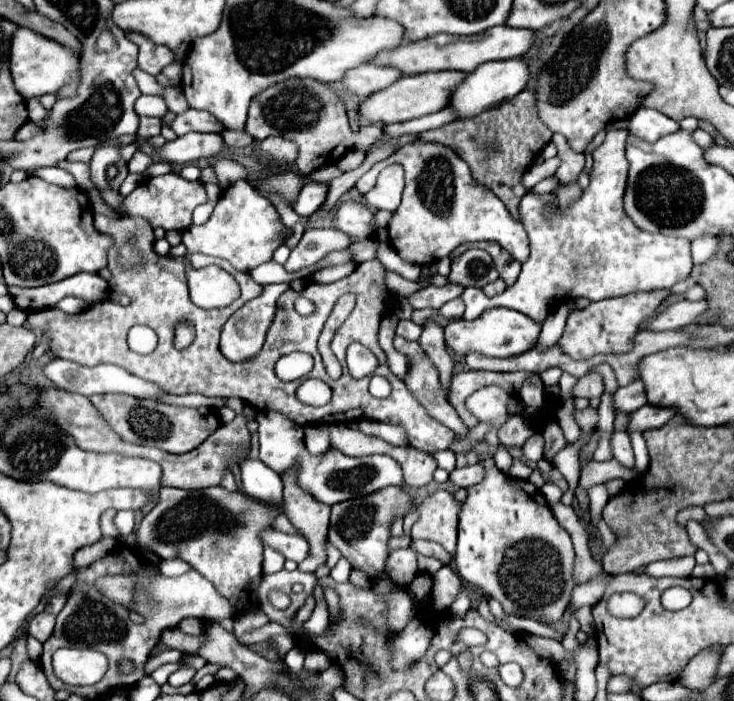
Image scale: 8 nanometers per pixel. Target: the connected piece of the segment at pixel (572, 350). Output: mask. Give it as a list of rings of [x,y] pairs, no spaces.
[[[653,290],[653,292],[635,292],[623,298],[607,298],[599,302],[591,302],[583,310],[575,310],[567,318],[567,326],[559,340],[559,346],[571,358],[589,358],[603,352],[627,352],[633,346],[633,336],[639,330],[639,324],[655,312],[661,300],[667,298],[667,290]]]

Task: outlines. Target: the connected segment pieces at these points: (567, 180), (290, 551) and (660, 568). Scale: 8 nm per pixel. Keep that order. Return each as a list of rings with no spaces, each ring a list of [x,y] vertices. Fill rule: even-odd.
[[[553,134],[551,141],[556,145],[557,156],[560,159],[560,165],[555,172],[561,184],[571,184],[579,180],[579,174],[583,172],[585,156],[583,153],[573,152],[564,136]]]
[[[265,530],[261,534],[261,538],[263,538],[263,544],[269,544],[269,546],[277,548],[285,558],[295,560],[295,562],[301,562],[309,552],[307,540],[299,534],[291,536],[291,534],[283,534],[279,530]]]
[[[685,556],[685,558],[677,558],[677,560],[653,562],[653,564],[645,566],[645,574],[653,576],[653,578],[661,578],[661,576],[689,578],[693,568],[695,568],[695,558],[693,556]]]

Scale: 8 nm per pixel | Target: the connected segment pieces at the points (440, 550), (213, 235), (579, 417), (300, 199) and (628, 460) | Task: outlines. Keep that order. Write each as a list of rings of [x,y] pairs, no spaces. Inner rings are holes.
[[[413,540],[413,550],[423,554],[423,556],[435,556],[439,558],[443,564],[449,564],[451,554],[445,552],[445,548],[437,542],[429,542],[429,540]]]
[[[239,180],[223,192],[211,218],[205,224],[191,226],[183,232],[183,244],[187,252],[201,252],[225,258],[235,266],[235,270],[251,272],[259,264],[269,262],[275,248],[283,244],[283,238],[279,236],[281,228],[283,224],[271,202],[263,198],[249,182]]]
[[[585,408],[581,412],[575,410],[575,420],[577,420],[581,430],[591,432],[595,428],[595,422],[597,422],[597,410],[593,410],[593,408]]]
[[[321,182],[305,184],[301,188],[301,192],[297,194],[297,200],[293,204],[293,210],[299,216],[311,216],[323,204],[325,194],[327,194],[327,184],[321,184]]]
[[[615,438],[613,456],[615,456],[615,460],[619,460],[623,466],[635,468],[635,458],[633,458],[633,450],[631,450],[629,438]]]

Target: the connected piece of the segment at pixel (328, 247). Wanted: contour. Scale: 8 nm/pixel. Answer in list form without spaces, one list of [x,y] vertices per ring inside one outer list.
[[[333,228],[305,230],[299,244],[291,250],[291,256],[285,262],[285,268],[289,272],[299,270],[303,266],[319,262],[327,252],[347,248],[349,244],[351,244],[351,236],[347,236],[347,234],[339,232],[339,230],[333,230]]]

